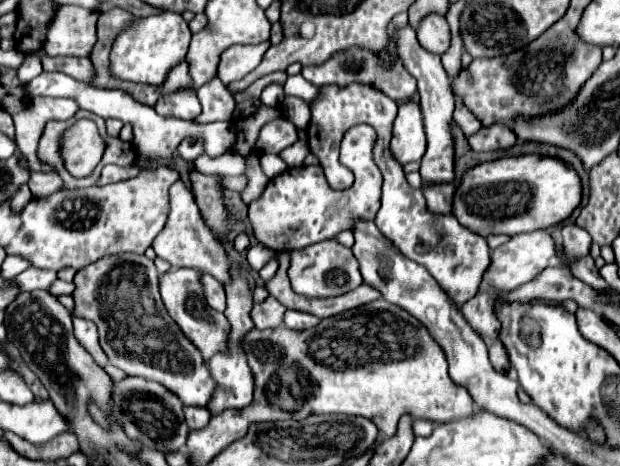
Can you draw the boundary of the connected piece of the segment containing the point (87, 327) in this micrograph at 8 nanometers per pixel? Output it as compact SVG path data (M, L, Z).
M74 319L74 335L76 335L78 343L92 355L92 359L96 361L96 365L100 365L100 367L106 367L106 365L108 365L108 357L106 357L106 353L100 349L96 325L92 325L92 321Z

